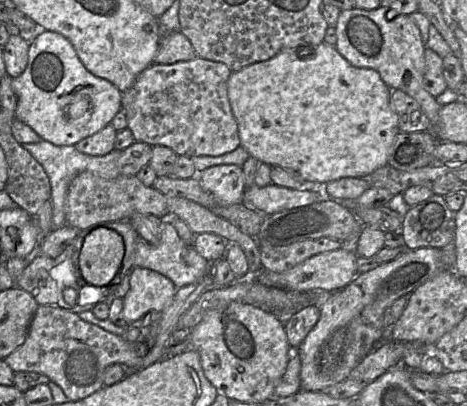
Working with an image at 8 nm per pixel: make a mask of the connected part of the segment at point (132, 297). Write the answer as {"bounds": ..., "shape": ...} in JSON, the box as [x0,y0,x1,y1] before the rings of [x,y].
{"bounds":[123,267,177,323],"shape":[[[133,267],[130,271],[130,288],[123,298],[123,315],[131,323],[142,320],[145,316],[158,316],[173,299],[177,287],[166,276],[147,268]]]}

